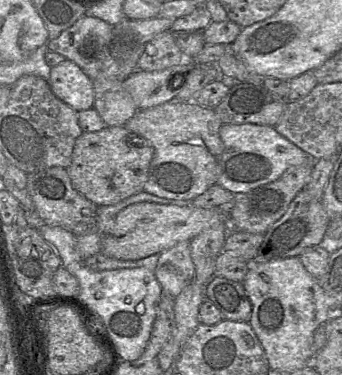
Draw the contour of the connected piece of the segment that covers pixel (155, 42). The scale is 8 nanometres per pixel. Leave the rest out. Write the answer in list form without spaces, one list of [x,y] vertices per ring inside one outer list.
[[[164,31],[145,45],[137,62],[137,70],[160,71],[188,61],[194,61],[194,59],[185,57],[171,31]]]

